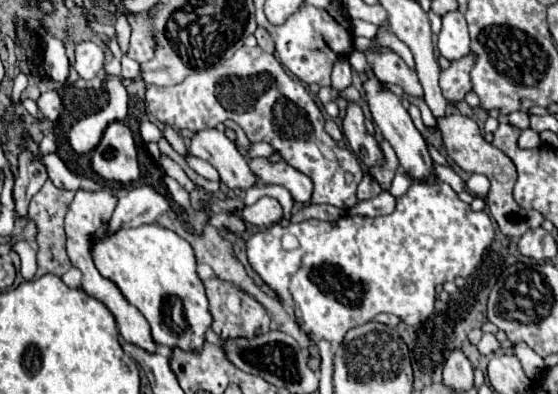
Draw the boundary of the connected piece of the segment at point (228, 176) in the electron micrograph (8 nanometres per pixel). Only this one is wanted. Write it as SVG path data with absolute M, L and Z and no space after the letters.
M215 127L195 131L189 153L209 161L219 171L221 181L231 189L249 189L257 183L257 177L249 171L247 159L237 151L235 143Z

